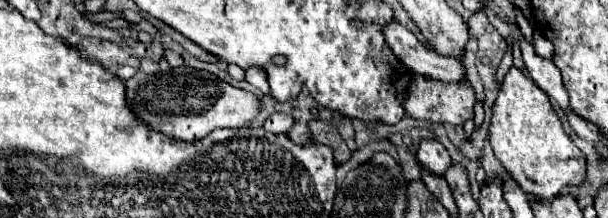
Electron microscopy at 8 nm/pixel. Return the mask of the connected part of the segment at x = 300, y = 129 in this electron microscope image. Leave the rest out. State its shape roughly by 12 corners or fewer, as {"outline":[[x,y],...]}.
{"outline":[[297,122],[287,136],[295,144],[309,142],[307,124]]}

